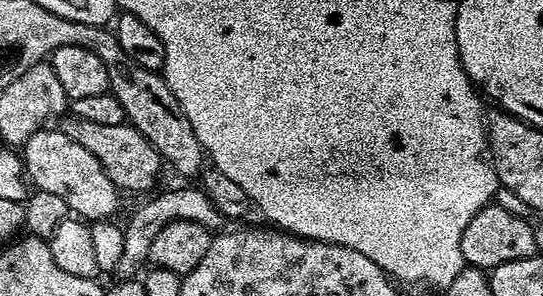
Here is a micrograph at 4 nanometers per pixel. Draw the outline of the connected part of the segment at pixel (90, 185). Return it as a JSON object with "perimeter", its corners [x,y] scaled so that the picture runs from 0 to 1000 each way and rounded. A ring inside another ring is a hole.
{"perimeter":[[[103,429],[74,432],[57,453],[57,466],[50,466],[42,490],[42,551],[55,625],[70,649],[116,669],[136,733],[158,750],[214,733],[219,642],[204,601],[197,601],[190,561],[182,561],[182,534],[175,534],[168,507],[153,507],[145,480],[131,480],[131,466]]]}

